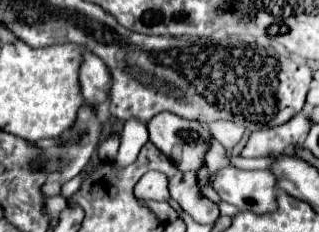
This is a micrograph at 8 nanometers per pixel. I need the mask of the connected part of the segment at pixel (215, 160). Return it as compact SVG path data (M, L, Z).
M211 139L211 145L209 145L207 153L205 153L205 163L207 163L211 175L213 175L215 171L219 171L219 169L223 169L223 167L229 165L229 161L227 161L227 157L225 157L225 149L223 149L223 145L221 145L219 141Z

